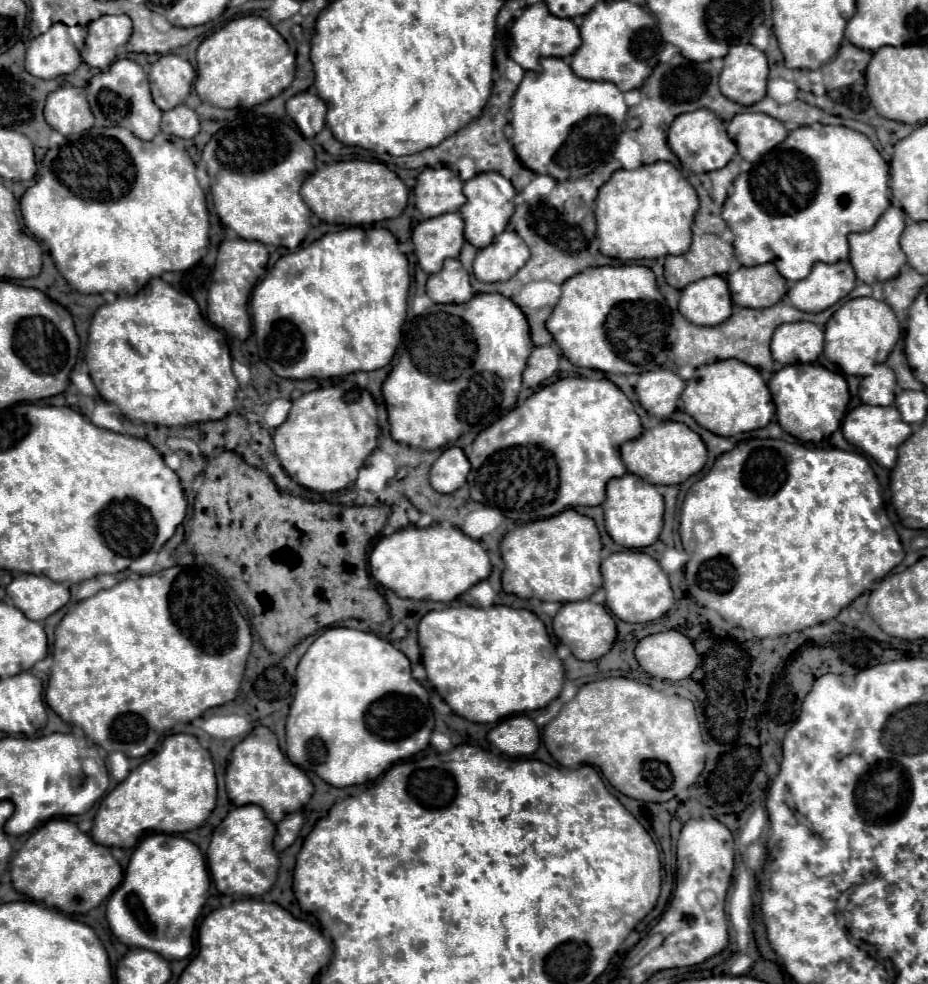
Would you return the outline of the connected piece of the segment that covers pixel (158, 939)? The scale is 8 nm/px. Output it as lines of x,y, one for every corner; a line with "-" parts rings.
148,835
132,853
122,885
110,895
106,919
112,933
128,947
158,951
168,961
192,955
196,925
210,889
210,875
200,849
176,835

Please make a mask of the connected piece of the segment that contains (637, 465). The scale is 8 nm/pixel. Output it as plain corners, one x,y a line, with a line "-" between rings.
662,421
660,425
646,429
638,439
626,441
620,447
626,469
652,485
678,485
696,475
706,465
706,445
698,433
678,421

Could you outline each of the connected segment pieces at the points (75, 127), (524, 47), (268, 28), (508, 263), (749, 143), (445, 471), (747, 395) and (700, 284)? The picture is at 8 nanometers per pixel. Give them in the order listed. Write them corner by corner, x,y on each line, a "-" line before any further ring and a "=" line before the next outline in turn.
64,85
48,95
44,117
46,123
62,135
82,133
94,125
86,93
74,85
=
534,3
524,9
524,13
514,21
510,29
510,45
508,53
510,57
526,71
534,71
538,67
540,57
560,57
566,59
570,57
578,47
580,47
580,31
570,19
560,19
552,15
546,7
546,3
=
258,15
238,17
200,43
196,51
198,75
194,89
204,103
220,109
254,107
290,87
295,78
295,62
294,51
266,19
=
504,231
494,241
480,249
474,259
474,277
478,281
496,283
508,281
530,259
530,249
516,231
=
740,113
728,123
728,135
738,145
740,157
754,163
782,143
788,131
766,113
=
448,447
434,461
430,471
430,483
438,493
452,493
466,483
470,461
460,447
=
724,359
698,367
694,377
686,383
682,403
684,411
694,417
700,427
724,437
762,429
774,417
774,401
766,381
756,367
738,359
=
712,275
686,285
678,309
694,325
724,323
732,315
732,299
726,279

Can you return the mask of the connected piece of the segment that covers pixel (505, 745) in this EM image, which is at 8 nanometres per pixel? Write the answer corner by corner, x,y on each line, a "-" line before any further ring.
512,715
490,729
488,741
508,757
526,757
538,749
540,733
530,717

